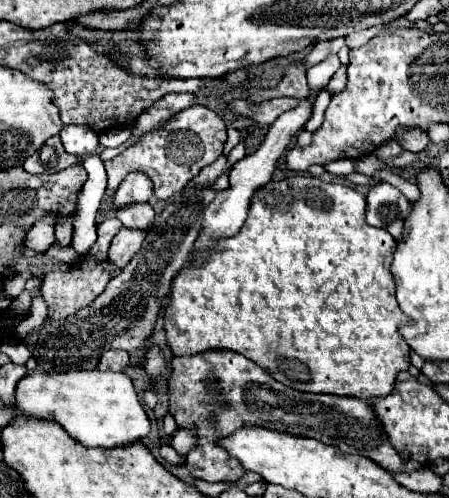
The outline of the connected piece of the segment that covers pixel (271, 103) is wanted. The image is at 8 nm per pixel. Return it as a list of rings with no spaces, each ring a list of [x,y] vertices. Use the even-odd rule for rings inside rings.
[[[273,98],[273,100],[267,100],[263,104],[247,104],[245,100],[233,100],[229,106],[235,114],[251,116],[253,120],[269,126],[277,120],[277,116],[295,108],[295,104],[297,104],[295,98]]]

